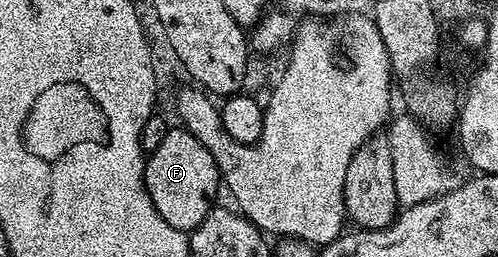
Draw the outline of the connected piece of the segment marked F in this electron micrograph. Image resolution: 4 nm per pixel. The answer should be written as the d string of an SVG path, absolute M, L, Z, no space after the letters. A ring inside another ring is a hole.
M182 128L168 129L165 140L161 140L161 144L157 144L157 148L146 155L143 179L149 200L153 200L153 208L161 212L161 220L184 232L199 227L201 220L205 220L205 216L216 205L215 193L221 190L219 169L213 156L205 144L201 144L201 140Z

